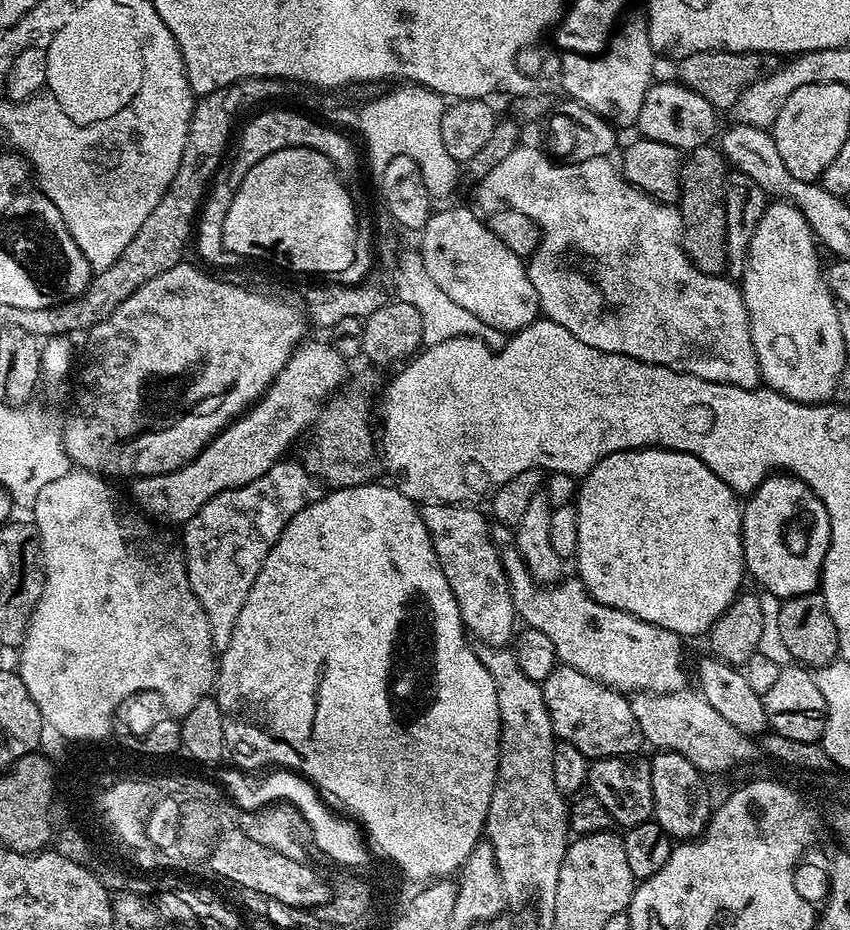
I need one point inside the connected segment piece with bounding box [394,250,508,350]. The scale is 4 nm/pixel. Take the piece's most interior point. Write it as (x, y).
(442, 318)

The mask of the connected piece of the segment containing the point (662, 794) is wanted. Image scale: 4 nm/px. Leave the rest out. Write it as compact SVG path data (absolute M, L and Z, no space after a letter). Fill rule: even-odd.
M657 751L655 755L656 757L651 757L650 760L650 782L654 782L653 817L673 841L695 840L704 833L704 827L708 825L708 819L712 817L714 811L714 799L712 800L711 794L708 793L708 784L704 781L707 780L705 773L699 772L692 763L677 752Z

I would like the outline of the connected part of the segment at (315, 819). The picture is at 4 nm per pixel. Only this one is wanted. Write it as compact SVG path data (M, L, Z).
M227 766L228 768L224 769L219 776L216 776L219 785L225 790L225 793L235 802L235 805L242 810L256 810L263 806L268 806L269 804L273 804L276 802L281 802L286 798L292 798L298 806L300 806L301 810L304 810L305 819L308 821L308 828L310 832L312 832L313 836L313 847L318 851L318 849L332 861L342 864L344 866L352 866L354 870L360 870L356 868L364 868L366 867L372 860L370 854L372 855L371 849L367 844L365 835L361 830L361 827L349 817L341 816L342 818L338 818L328 807L326 807L327 801L321 796L319 789L316 788L311 781L305 779L299 773L295 773L289 769L275 769L269 771L260 782L253 780L253 775L250 775L247 771L243 769L239 769L235 766Z

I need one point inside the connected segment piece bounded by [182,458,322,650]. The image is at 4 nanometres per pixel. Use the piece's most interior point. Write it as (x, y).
(225, 544)

